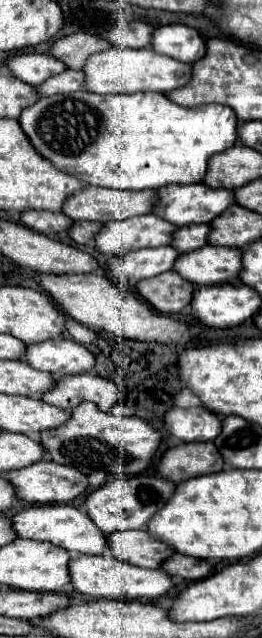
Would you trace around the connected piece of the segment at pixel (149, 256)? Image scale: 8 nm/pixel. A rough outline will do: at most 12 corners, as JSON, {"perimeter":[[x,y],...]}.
{"perimeter":[[165,245],[109,259],[123,283],[171,271],[179,253]]}

